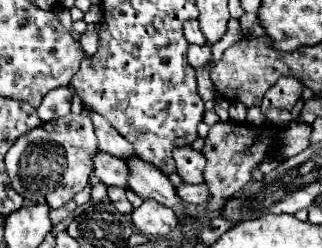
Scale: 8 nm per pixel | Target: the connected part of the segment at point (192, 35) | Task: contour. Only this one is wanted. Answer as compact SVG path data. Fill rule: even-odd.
M192 19L192 21L186 21L184 23L184 35L188 39L188 43L196 43L196 45L204 45L204 37L202 37L202 31L198 27L198 21Z

